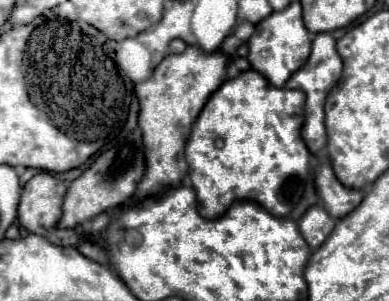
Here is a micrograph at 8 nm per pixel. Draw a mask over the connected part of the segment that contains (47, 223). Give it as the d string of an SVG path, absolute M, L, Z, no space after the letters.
M39 173L29 179L17 207L19 225L29 233L47 237L61 217L63 195L65 183L51 173Z

